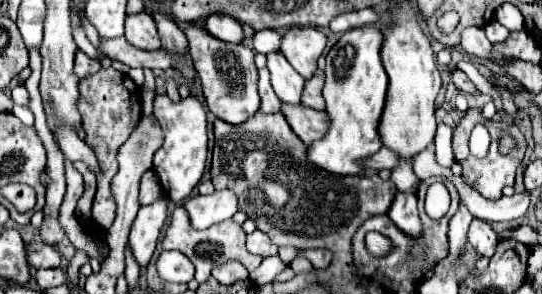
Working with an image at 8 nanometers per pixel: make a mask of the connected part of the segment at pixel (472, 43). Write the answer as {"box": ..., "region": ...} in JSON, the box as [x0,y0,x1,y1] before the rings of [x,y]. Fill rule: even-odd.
{"box":[459,28,511,68],"region":[[[467,28],[467,30],[463,30],[459,46],[467,54],[479,56],[483,60],[489,60],[489,62],[493,62],[493,64],[497,64],[501,68],[505,68],[511,62],[509,56],[503,56],[503,54],[499,54],[499,52],[493,50],[493,44],[487,40],[483,28]]]}

